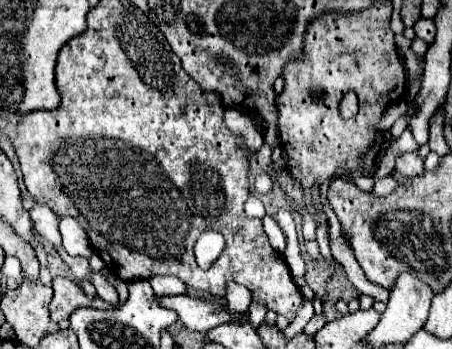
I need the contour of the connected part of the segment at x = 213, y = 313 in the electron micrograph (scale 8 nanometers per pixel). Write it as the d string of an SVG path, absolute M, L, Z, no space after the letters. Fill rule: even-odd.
M162 296L158 304L178 312L178 318L188 330L208 332L224 322L232 320L228 306L220 300L204 300L194 296Z

